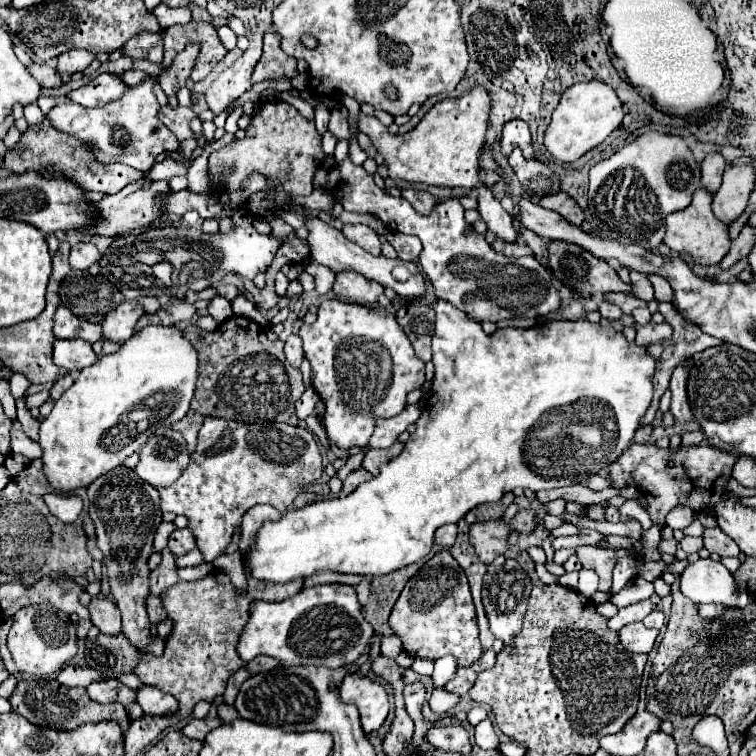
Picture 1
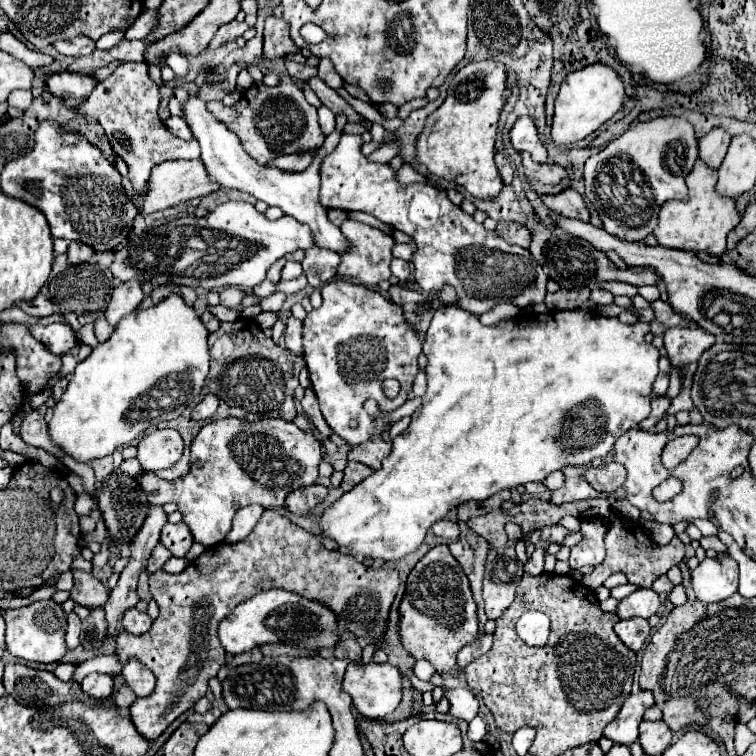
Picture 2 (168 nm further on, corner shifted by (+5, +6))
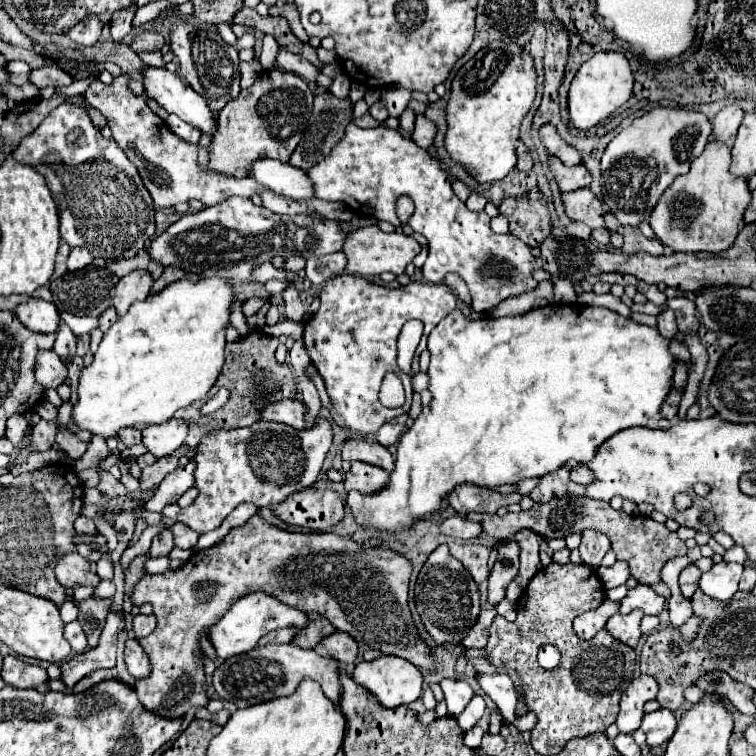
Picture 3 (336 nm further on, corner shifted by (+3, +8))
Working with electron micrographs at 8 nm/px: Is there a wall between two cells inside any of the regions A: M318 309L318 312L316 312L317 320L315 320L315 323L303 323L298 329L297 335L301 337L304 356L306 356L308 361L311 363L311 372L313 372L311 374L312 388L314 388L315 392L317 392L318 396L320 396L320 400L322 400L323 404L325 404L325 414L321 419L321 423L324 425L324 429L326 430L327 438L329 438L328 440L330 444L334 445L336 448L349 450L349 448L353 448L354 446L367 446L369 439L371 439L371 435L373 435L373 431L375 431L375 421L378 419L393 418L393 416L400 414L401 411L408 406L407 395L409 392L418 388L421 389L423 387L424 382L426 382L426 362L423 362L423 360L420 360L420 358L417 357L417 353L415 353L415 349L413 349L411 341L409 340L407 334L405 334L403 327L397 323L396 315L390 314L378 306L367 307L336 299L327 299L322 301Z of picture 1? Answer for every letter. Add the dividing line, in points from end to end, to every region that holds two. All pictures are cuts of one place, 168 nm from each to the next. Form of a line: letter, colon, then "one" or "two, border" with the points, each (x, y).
A: one

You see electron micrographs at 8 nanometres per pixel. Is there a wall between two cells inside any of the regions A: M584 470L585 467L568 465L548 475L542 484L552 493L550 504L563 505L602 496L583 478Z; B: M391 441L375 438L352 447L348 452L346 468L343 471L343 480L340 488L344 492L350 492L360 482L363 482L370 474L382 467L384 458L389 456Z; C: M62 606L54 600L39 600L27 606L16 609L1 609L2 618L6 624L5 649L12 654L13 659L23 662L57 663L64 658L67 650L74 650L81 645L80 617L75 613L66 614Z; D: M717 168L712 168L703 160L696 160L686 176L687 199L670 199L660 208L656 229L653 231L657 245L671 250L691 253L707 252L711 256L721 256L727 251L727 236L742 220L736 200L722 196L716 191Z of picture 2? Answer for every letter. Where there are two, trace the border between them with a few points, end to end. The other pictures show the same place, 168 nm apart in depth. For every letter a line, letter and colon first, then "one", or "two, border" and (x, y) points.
A: two, border (561, 470), (564, 482), (560, 487), (551, 492)
B: two, border (348, 461), (360, 461), (375, 470)
C: two, border (67, 615), (64, 634), (67, 649)
D: one

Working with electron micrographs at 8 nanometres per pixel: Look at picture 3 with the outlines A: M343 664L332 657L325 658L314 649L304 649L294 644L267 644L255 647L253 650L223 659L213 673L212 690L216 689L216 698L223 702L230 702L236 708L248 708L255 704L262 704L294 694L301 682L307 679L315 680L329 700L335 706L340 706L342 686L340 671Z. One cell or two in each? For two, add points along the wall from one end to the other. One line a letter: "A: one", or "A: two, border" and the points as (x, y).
A: one

